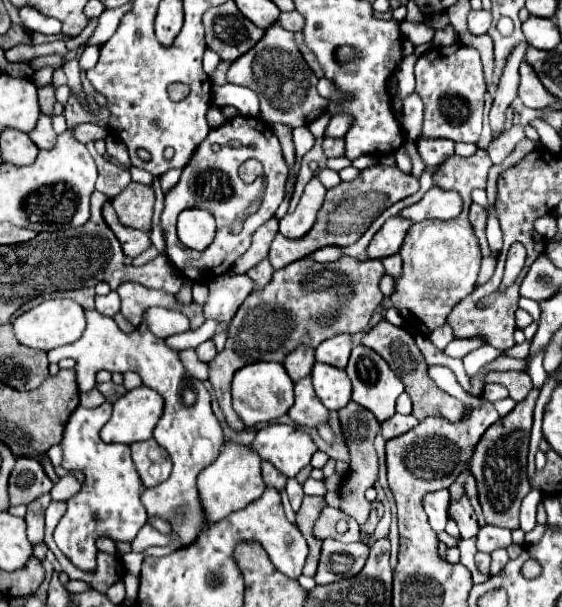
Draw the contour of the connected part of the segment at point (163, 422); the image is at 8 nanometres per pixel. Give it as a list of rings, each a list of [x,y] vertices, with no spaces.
[[[85,310],[85,314],[87,314],[87,328],[83,336],[73,344],[49,351],[48,361],[50,364],[58,364],[63,358],[77,360],[75,370],[77,370],[79,392],[89,392],[95,388],[95,376],[99,370],[121,372],[121,374],[131,370],[141,376],[145,386],[157,390],[163,396],[165,412],[155,426],[153,438],[157,440],[159,446],[163,446],[169,452],[171,462],[173,462],[173,472],[159,486],[147,488],[141,494],[141,502],[147,508],[149,516],[161,516],[173,526],[173,532],[161,534],[151,524],[145,524],[135,536],[135,540],[131,542],[131,546],[135,552],[143,552],[149,546],[167,546],[175,538],[179,538],[187,546],[205,528],[205,518],[203,518],[199,492],[195,484],[197,474],[203,468],[207,468],[211,462],[215,462],[223,444],[223,430],[211,410],[211,396],[207,388],[203,386],[203,382],[191,378],[185,372],[179,360],[179,352],[169,348],[165,340],[153,336],[147,324],[141,322],[131,334],[125,334],[121,332],[113,318],[103,316],[97,310]]]

